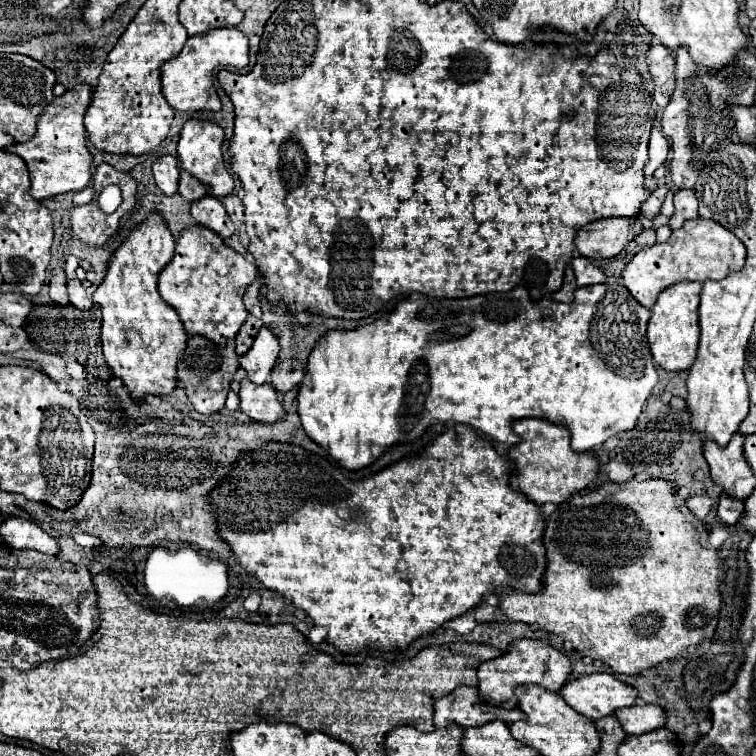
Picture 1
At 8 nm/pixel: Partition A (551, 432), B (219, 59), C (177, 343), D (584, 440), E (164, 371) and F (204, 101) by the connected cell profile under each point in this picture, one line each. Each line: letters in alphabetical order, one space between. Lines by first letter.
A
B F
C E
D

